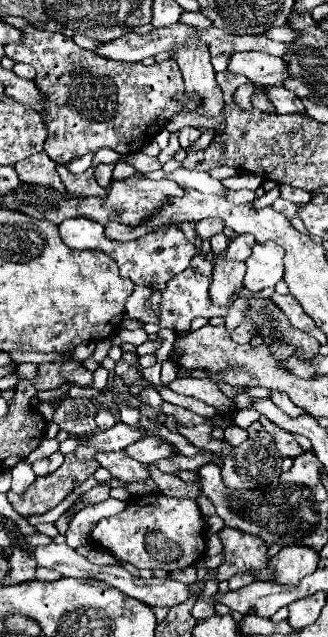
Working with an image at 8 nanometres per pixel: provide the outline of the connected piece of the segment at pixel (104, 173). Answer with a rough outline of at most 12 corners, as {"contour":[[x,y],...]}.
{"contour":[[98,163],[94,175],[100,187],[108,187],[112,181],[114,165]]}

